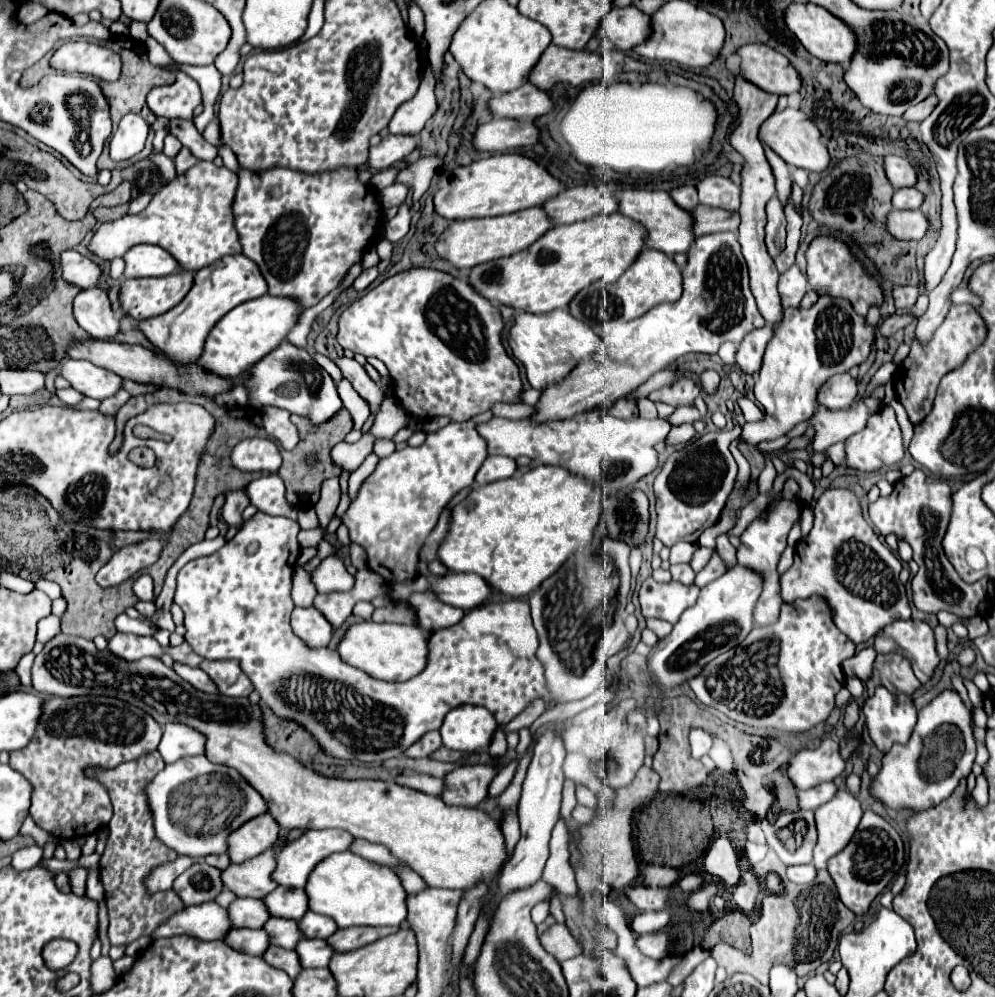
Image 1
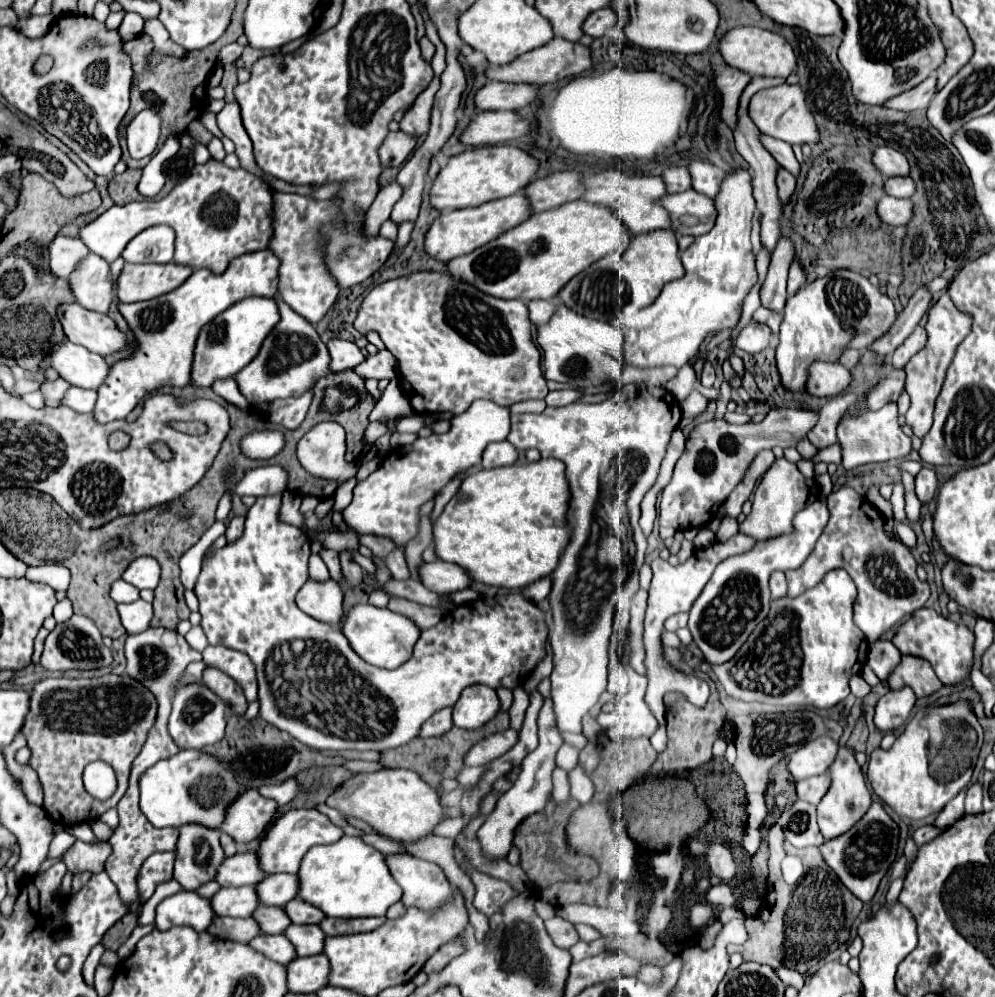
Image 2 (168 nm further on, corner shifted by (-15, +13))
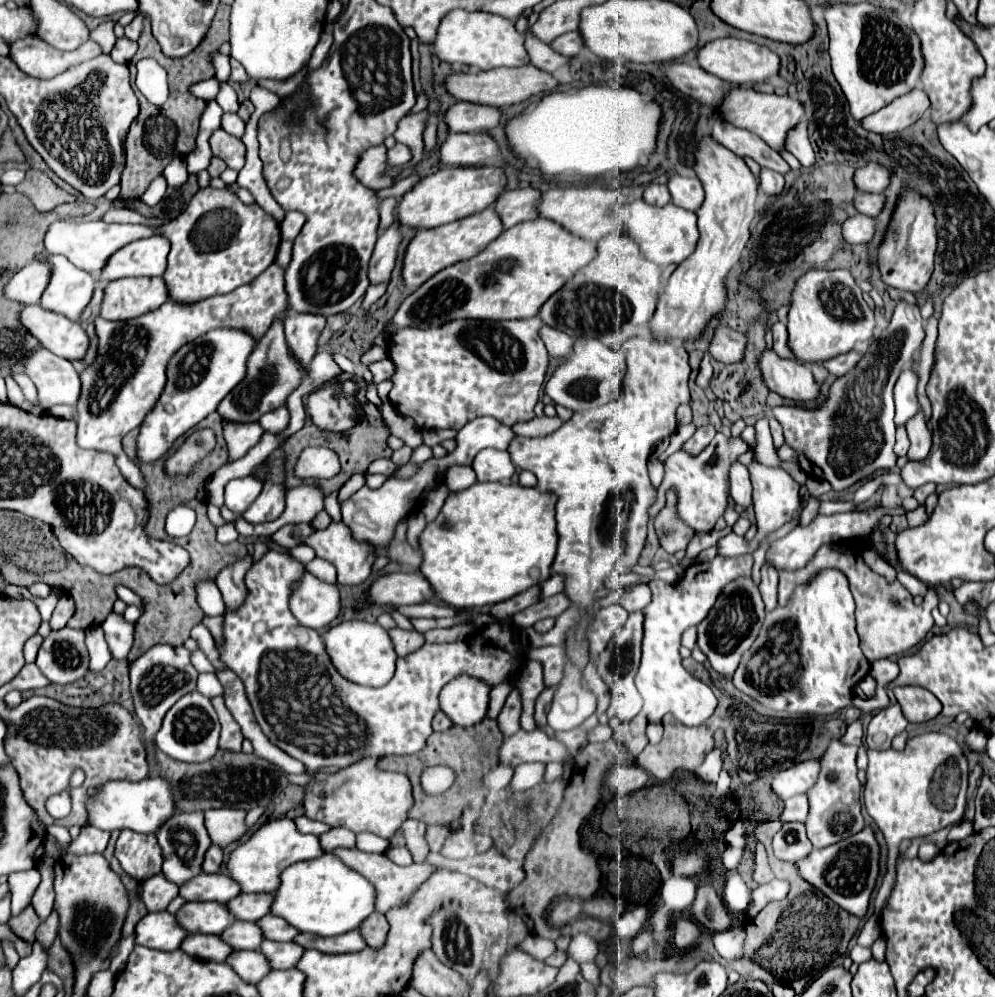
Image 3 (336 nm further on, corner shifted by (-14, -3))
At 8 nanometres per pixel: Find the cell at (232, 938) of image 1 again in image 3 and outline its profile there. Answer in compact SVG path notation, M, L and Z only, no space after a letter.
M186 936L180 946L188 956L194 956L198 960L206 962L224 962L230 954L230 946L220 940L220 936Z

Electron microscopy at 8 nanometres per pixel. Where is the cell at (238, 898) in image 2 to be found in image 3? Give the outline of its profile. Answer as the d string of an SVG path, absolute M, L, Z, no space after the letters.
M186 902L176 912L176 922L188 934L222 934L234 922L234 916L230 916L226 906L218 902Z

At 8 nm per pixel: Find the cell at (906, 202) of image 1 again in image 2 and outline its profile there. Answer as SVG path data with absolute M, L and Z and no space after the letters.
M899 176L887 180L887 194L895 198L911 198L915 194L915 180L911 176Z

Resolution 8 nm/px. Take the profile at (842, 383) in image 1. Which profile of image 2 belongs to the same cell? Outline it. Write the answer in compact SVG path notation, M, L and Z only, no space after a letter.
M839 362L833 364L813 364L811 380L807 382L807 392L813 396L837 396L853 382L853 374Z

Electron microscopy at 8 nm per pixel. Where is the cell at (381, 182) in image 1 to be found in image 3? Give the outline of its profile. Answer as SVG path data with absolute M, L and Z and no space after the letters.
M286 212L284 222L280 224L280 232L282 232L282 240L294 240L300 232L300 228L304 226L304 218L300 216L300 212Z

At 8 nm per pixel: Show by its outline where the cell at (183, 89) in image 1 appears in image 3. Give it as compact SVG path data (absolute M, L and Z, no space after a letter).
M138 14L138 16L126 26L126 38L128 38L128 40L138 40L140 32L142 32L142 14Z

